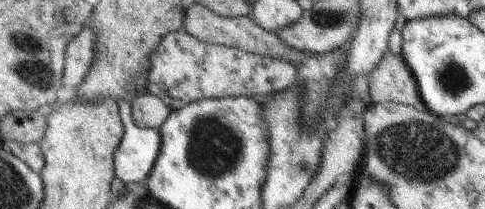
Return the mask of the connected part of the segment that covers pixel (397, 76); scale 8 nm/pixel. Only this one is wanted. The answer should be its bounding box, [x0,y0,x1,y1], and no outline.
[365,49,426,110]

